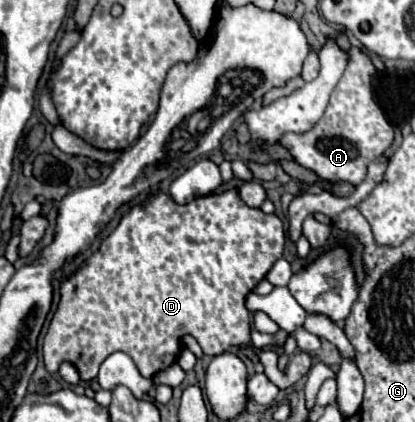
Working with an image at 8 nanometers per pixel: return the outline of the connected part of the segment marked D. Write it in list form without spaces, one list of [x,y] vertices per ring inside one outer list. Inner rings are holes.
[[[227,189],[227,191],[221,191],[221,193],[199,197],[199,199],[191,201],[191,203],[187,203],[187,205],[177,205],[169,195],[165,195],[161,191],[151,195],[145,203],[141,203],[139,207],[133,207],[127,215],[123,215],[123,219],[119,221],[115,231],[107,239],[103,239],[99,251],[93,253],[91,259],[87,259],[87,263],[77,273],[73,273],[69,279],[63,281],[63,285],[61,285],[61,301],[59,301],[59,307],[57,307],[55,315],[53,315],[53,319],[51,319],[51,325],[49,325],[49,331],[45,335],[45,343],[43,343],[45,369],[49,373],[57,373],[59,365],[63,361],[69,361],[69,363],[73,363],[77,367],[81,379],[89,381],[89,379],[97,377],[99,365],[111,353],[123,351],[135,361],[139,373],[149,379],[149,377],[157,375],[161,369],[175,363],[175,359],[177,359],[177,355],[181,351],[181,337],[187,335],[187,333],[197,339],[197,343],[201,345],[205,355],[219,355],[219,353],[227,351],[233,345],[249,345],[251,343],[251,339],[249,339],[251,317],[249,317],[249,311],[245,309],[245,297],[267,275],[267,271],[273,267],[273,263],[283,255],[283,245],[285,245],[285,229],[283,229],[281,219],[275,213],[267,215],[261,209],[247,207],[239,199],[237,189]]]

